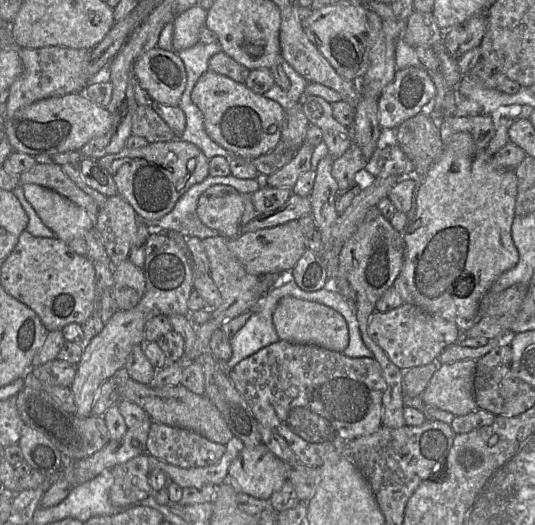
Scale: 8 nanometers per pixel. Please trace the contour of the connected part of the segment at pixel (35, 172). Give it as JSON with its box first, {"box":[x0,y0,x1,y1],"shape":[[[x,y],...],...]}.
{"box":[19,164,100,217],"shape":[[[39,164],[19,175],[21,183],[37,184],[52,189],[96,217],[100,207],[95,200],[80,189],[57,164]]]}

